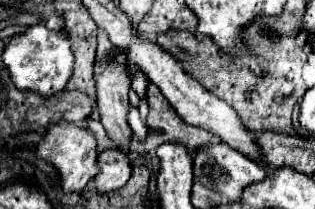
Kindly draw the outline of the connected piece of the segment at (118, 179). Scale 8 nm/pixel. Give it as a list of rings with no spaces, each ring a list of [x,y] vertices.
[[[104,150],[98,156],[98,166],[100,174],[94,178],[98,192],[118,190],[132,176],[132,158],[122,150]]]

